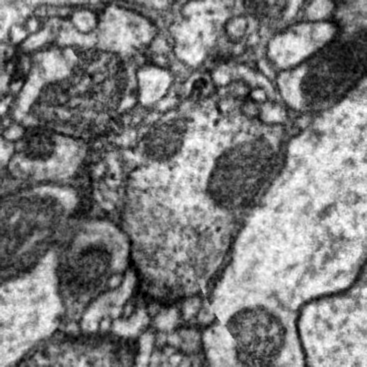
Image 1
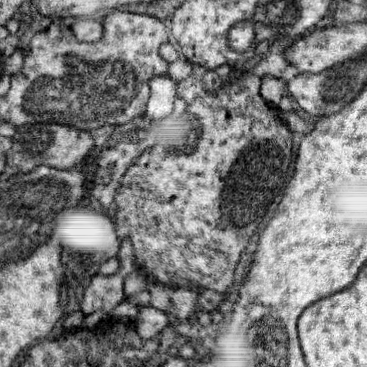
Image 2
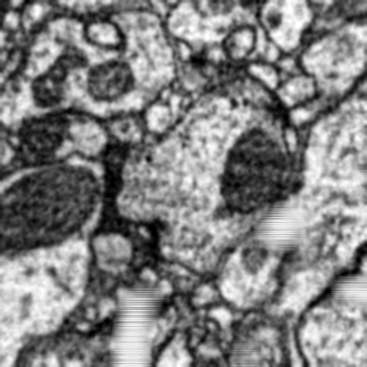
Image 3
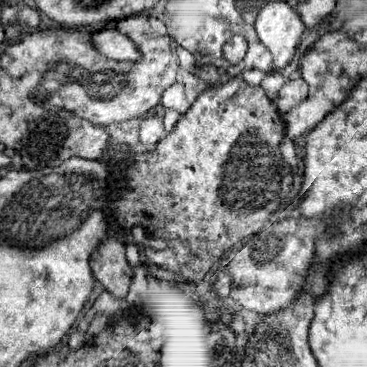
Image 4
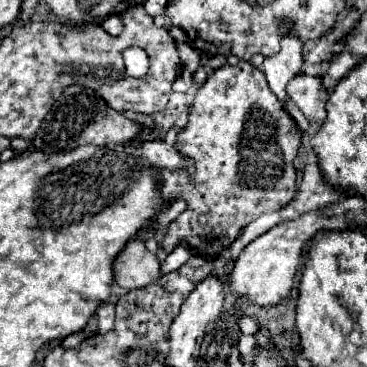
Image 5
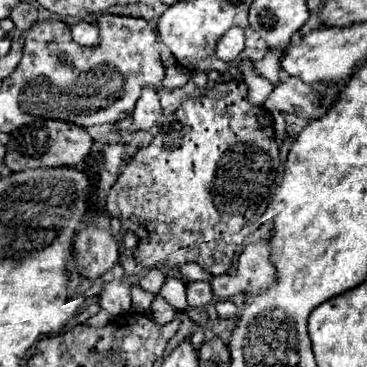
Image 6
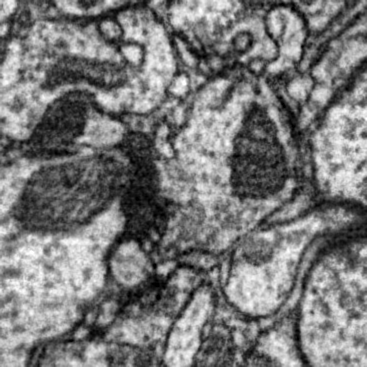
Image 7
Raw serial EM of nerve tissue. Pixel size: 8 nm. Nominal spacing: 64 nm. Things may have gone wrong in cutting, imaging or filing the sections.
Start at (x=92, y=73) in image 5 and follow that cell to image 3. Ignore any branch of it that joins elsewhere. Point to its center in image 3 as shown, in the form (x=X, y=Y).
(x=63, y=71)

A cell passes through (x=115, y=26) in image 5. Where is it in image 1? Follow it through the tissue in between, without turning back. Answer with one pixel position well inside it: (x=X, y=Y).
(x=85, y=21)

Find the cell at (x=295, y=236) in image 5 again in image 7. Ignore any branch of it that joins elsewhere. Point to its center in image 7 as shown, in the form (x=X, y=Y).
(x=264, y=264)

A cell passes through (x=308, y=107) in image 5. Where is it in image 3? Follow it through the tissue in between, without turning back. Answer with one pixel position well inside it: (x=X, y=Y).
(x=298, y=90)

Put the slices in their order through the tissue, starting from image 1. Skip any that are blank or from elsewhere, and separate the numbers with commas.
1, 2, 6, 3, 4, 7, 5

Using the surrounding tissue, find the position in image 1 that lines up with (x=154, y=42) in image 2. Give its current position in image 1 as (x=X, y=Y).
(x=148, y=38)

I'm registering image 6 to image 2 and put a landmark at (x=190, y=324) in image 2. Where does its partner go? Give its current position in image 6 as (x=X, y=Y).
(x=193, y=316)

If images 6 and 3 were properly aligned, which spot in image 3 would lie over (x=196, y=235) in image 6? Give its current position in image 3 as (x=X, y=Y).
(x=206, y=232)

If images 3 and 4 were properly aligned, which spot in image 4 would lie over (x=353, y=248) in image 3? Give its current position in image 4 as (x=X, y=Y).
(x=365, y=240)

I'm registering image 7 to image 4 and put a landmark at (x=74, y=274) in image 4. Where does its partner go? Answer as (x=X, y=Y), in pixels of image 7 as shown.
(x=81, y=265)

